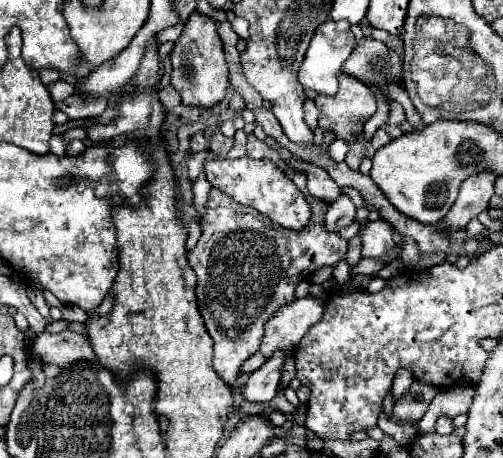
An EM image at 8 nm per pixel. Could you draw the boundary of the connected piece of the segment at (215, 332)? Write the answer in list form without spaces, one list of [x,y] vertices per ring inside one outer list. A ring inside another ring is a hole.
[[[249,135],[247,157],[251,157],[251,159],[271,159],[289,179],[295,179],[295,185],[301,189],[301,193],[305,195],[305,199],[311,207],[311,219],[309,219],[307,227],[301,229],[299,233],[285,231],[283,227],[275,229],[273,225],[269,225],[269,221],[263,215],[259,215],[253,209],[239,209],[239,205],[233,203],[233,199],[229,199],[227,195],[221,195],[221,191],[211,191],[209,193],[207,211],[201,219],[203,235],[201,235],[199,243],[195,245],[195,249],[189,251],[187,259],[189,259],[189,265],[193,267],[193,271],[197,275],[197,287],[195,287],[197,307],[199,307],[199,313],[201,313],[203,321],[205,321],[205,329],[215,343],[213,369],[217,371],[217,375],[227,385],[237,383],[243,361],[249,359],[249,355],[253,355],[259,349],[261,339],[263,339],[265,323],[277,313],[277,309],[281,305],[295,299],[295,287],[303,279],[291,279],[291,277],[313,273],[315,269],[325,267],[325,265],[335,267],[341,259],[345,259],[345,253],[347,253],[347,241],[341,239],[337,233],[329,233],[329,231],[323,229],[323,217],[325,217],[325,211],[327,211],[327,203],[319,201],[317,197],[311,197],[311,193],[305,187],[307,177],[303,173],[295,173],[273,149],[269,149],[255,135]]]

